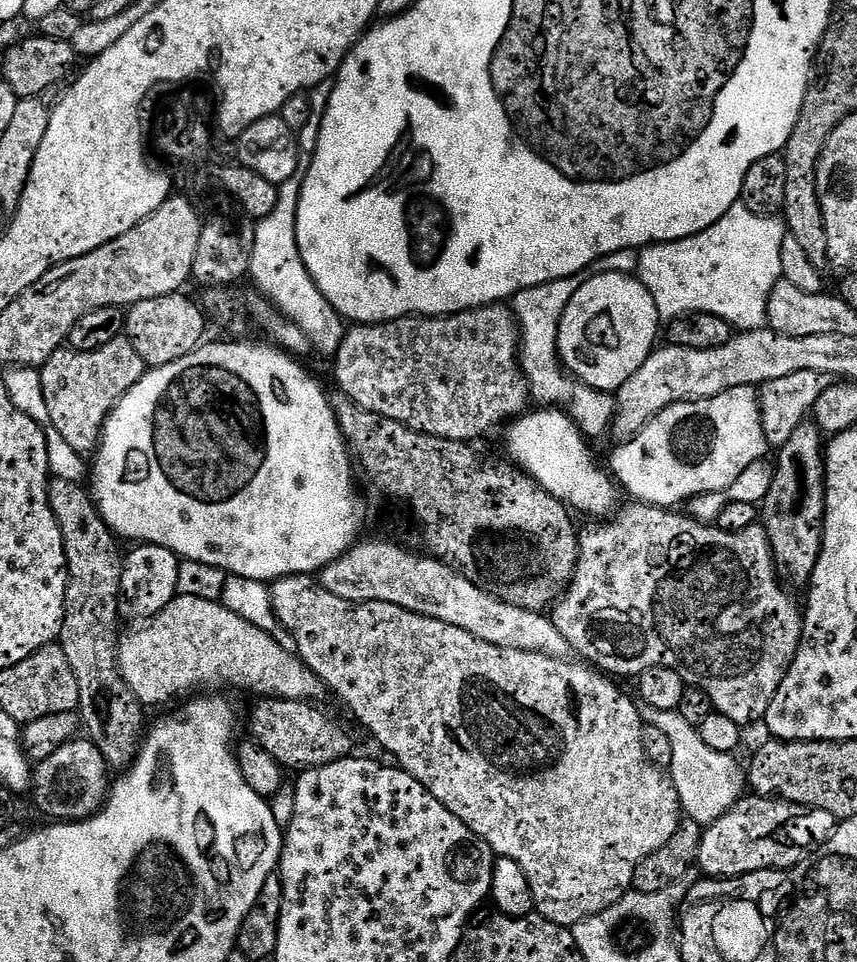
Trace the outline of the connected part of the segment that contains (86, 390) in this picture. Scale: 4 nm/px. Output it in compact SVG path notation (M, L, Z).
M126 338L106 342L106 346L93 352L78 352L71 346L59 348L39 369L51 427L58 430L58 434L62 434L76 452L95 453L108 415L143 378L145 371L144 359Z

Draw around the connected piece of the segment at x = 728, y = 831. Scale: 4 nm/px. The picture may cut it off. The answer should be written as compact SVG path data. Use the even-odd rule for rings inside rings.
M763 794L745 795L722 818L703 829L700 837L698 868L708 878L739 878L751 872L787 870L796 864L796 850L768 844L768 834L792 814L803 810L801 804L789 804L787 800L769 798ZM748 796L748 797L747 797ZM768 840L768 842L766 842Z

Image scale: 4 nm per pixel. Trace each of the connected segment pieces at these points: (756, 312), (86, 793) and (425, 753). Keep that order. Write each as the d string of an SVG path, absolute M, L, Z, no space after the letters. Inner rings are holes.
M738 202L714 226L685 240L654 244L640 252L638 279L650 290L661 321L671 322L693 312L705 312L722 318L736 330L760 330L768 323L768 299L772 287L782 279L782 242L786 235L783 219L754 214Z
M87 739L71 740L67 746L60 748L53 756L46 758L35 769L30 780L30 796L48 816L56 816L57 821L64 822L72 818L87 818L100 811L106 800L104 780L110 775L110 769L104 762L104 755L96 745ZM72 815L72 816L68 816Z
M311 575L282 576L271 581L272 608L280 627L286 633L292 632L295 651L321 685L344 700L344 704L364 723L364 728L393 756L395 763L408 772L419 784L454 818L458 818L476 835L492 847L497 857L505 856L518 866L530 882L532 903L535 911L545 920L565 926L575 926L586 918L596 916L602 910L614 906L633 887L636 867L643 865L654 850L666 846L674 838L674 830L680 828L682 809L676 787L661 769L655 768L644 759L642 734L646 727L641 709L636 709L631 698L615 688L607 675L580 664L568 664L567 659L556 660L540 652L523 652L513 648L498 648L488 642L476 639L474 634L446 622L419 616L400 606L388 602L354 604L327 592Z

